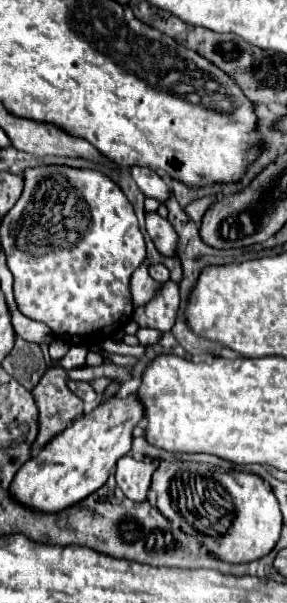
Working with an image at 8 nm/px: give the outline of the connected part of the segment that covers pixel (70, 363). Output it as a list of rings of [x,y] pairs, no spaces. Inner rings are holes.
[[[72,346],[70,352],[56,366],[62,366],[66,370],[80,368],[80,366],[86,364],[86,354],[88,354],[88,348],[84,348],[84,346]]]

